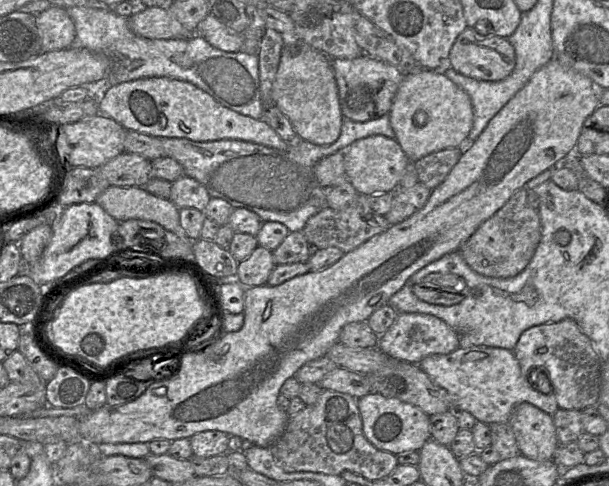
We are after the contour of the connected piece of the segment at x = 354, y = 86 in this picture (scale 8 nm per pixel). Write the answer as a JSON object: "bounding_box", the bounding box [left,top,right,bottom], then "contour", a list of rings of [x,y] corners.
{"bounding_box":[331,54,404,122],"contour":[[[365,54],[351,59],[331,59],[331,66],[338,88],[339,104],[343,119],[347,118],[355,122],[364,122],[389,113],[404,73],[395,66]]]}

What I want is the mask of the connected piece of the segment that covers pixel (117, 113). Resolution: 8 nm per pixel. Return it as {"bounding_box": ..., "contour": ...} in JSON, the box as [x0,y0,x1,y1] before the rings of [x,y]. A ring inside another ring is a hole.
{"bounding_box":[98,77,290,150],"contour":[[[168,77],[137,79],[112,86],[98,100],[100,114],[112,118],[127,131],[135,131],[158,138],[186,138],[195,142],[242,140],[277,150],[287,150],[290,146],[280,138],[265,119],[257,120],[226,108],[210,94],[187,81]]]}

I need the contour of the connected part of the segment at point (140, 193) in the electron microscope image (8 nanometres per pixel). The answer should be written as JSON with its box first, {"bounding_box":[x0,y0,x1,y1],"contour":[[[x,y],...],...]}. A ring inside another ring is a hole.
{"bounding_box":[95,186,190,240],"contour":[[[109,186],[97,197],[95,202],[118,222],[130,219],[151,221],[175,233],[183,240],[190,240],[180,223],[180,209],[171,200],[155,196],[142,187]]]}

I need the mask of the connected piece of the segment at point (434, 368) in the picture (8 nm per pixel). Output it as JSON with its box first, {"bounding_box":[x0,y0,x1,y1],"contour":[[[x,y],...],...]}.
{"bounding_box":[418,347,559,424],"contour":[[[458,347],[449,354],[426,356],[418,365],[433,382],[449,393],[453,410],[468,411],[477,421],[486,424],[508,423],[514,408],[523,402],[530,403],[549,415],[559,409],[555,395],[537,390],[530,379],[522,375],[514,352],[505,348]]]}

